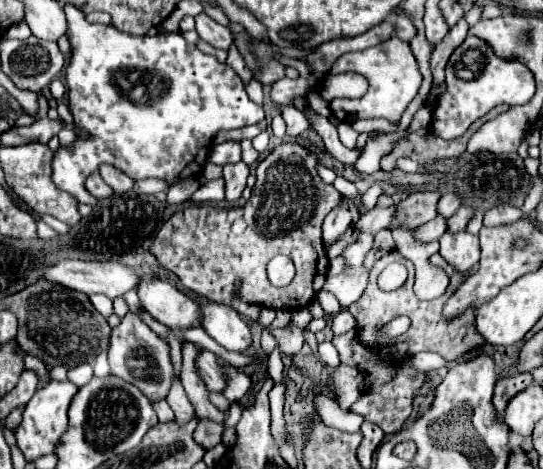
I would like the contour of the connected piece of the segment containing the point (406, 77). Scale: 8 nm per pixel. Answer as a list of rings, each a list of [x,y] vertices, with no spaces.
[[[390,37],[388,41],[364,49],[364,51],[356,51],[356,53],[344,53],[330,69],[332,75],[340,75],[340,73],[358,73],[368,81],[368,91],[364,97],[360,99],[334,99],[330,103],[332,113],[342,121],[342,123],[354,123],[358,119],[374,119],[374,117],[384,117],[388,121],[398,121],[400,115],[404,113],[404,109],[408,107],[408,103],[416,97],[420,83],[422,83],[422,75],[418,69],[418,63],[410,51],[410,45],[406,41],[400,41],[398,37]]]

